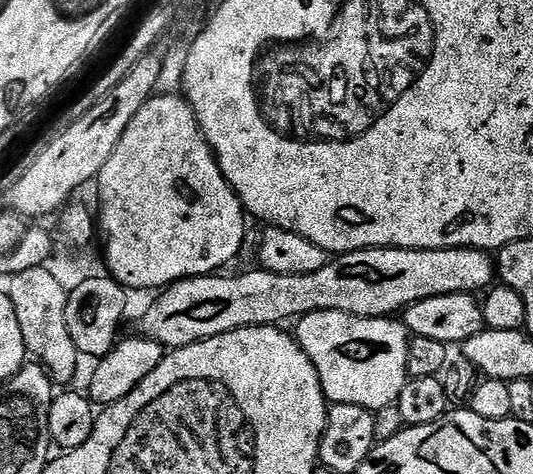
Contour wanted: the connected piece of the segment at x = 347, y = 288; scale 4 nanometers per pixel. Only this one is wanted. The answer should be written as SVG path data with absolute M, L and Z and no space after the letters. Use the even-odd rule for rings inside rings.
M369 247L363 251L350 251L347 255L340 255L331 258L328 265L324 265L324 269L320 269L316 273L308 273L307 275L281 275L280 273L272 273L255 269L247 275L238 275L235 279L221 279L221 274L198 275L195 279L182 279L179 283L172 283L169 287L161 292L162 295L150 308L146 311L146 316L142 319L142 327L149 338L155 339L157 343L162 344L166 349L177 349L187 347L193 343L199 343L205 339L211 339L217 335L223 335L229 331L235 331L241 327L273 327L275 325L285 324L285 319L297 321L303 315L311 315L317 311L339 311L340 313L348 313L356 317L364 317L365 319L384 319L387 317L397 316L399 313L405 312L406 308L411 307L419 301L428 301L428 297L444 297L448 293L482 293L487 290L495 282L496 279L496 259L493 254L485 251L478 251L475 247L449 247L443 251L417 251L416 249L404 249L403 247Z

